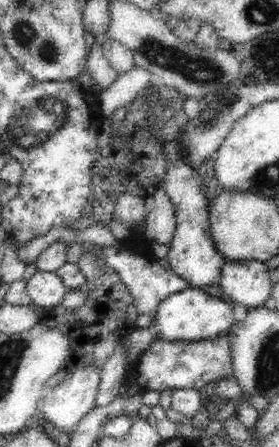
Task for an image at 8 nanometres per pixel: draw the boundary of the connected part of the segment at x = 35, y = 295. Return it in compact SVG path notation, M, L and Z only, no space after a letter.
M36 272L28 280L25 290L31 305L39 310L61 304L68 291L57 272Z

